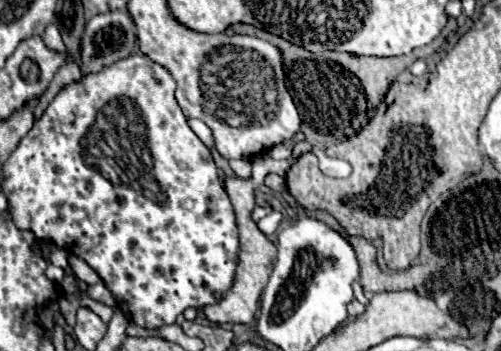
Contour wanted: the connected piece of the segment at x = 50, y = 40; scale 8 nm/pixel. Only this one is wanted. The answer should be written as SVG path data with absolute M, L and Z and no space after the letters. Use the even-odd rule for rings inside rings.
M50 24L50 26L44 30L42 38L44 38L44 44L46 44L48 48L52 48L52 50L58 50L58 52L64 52L64 50L66 50L66 46L64 46L64 42L62 42L62 36L60 36L60 32L58 32L58 28L56 28L54 24Z

